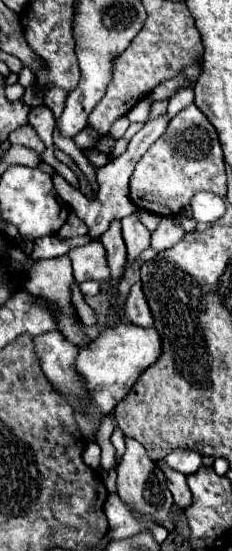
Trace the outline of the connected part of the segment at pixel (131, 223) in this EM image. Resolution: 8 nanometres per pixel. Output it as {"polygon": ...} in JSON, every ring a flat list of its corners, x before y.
{"polygon":[[131,213,129,217,121,219,121,223,123,223,123,239,125,239,125,245,127,245,127,259,129,261,135,261,139,257,139,253,149,247,149,239,151,239,151,233,139,221,137,215,139,213]]}

